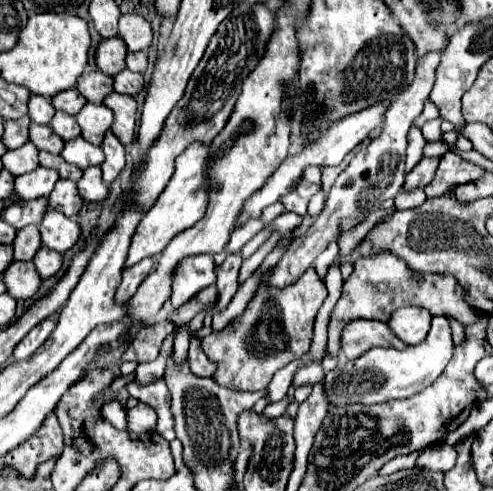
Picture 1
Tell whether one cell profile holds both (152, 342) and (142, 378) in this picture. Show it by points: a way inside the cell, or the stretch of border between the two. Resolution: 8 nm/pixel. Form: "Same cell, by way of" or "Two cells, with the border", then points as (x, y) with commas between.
Two cells, with the border (140, 364), (149, 363), (152, 362), (154, 359), (157, 359), (160, 356), (164, 341), (169, 336), (172, 336), (174, 334)

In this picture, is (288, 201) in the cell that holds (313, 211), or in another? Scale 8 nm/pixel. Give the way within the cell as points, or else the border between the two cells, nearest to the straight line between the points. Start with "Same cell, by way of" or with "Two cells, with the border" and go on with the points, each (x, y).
Two cells, with the border (308, 216), (307, 211), (309, 201), (314, 195), (316, 195), (321, 190)

